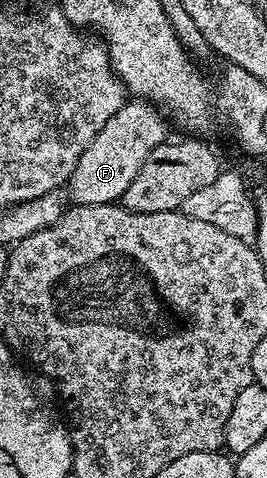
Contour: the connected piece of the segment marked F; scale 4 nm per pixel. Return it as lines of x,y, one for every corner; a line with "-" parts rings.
143,100
125,101
124,106
118,108
118,112
114,112
114,116
110,116
110,120
106,120
106,124
102,124
98,136
94,136
94,140
90,140
86,152
82,152
82,156
78,156
78,164
66,183
67,197
78,206
97,206
98,204
111,206
119,203
123,199
126,188
130,188
130,180
134,180
134,176
138,176
138,168
142,168
142,164
146,164
146,156
150,156
150,152
154,152
154,148
158,148
165,142
163,121
165,122
165,119
162,117
161,111
153,103

